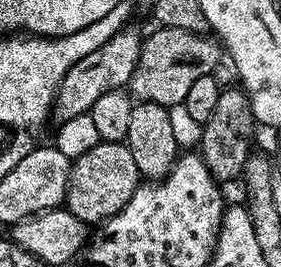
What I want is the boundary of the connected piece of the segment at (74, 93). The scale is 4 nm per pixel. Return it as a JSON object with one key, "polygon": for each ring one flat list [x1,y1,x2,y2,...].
{"polygon":[[126,28,111,40,107,40,107,44,95,48,95,52,87,52,83,60,71,64,67,76,61,82,61,89,57,91,55,105,51,111,52,117,65,122,80,114,88,114,99,96,128,87,135,64,139,60,142,41,142,35,137,35,132,28]]}

